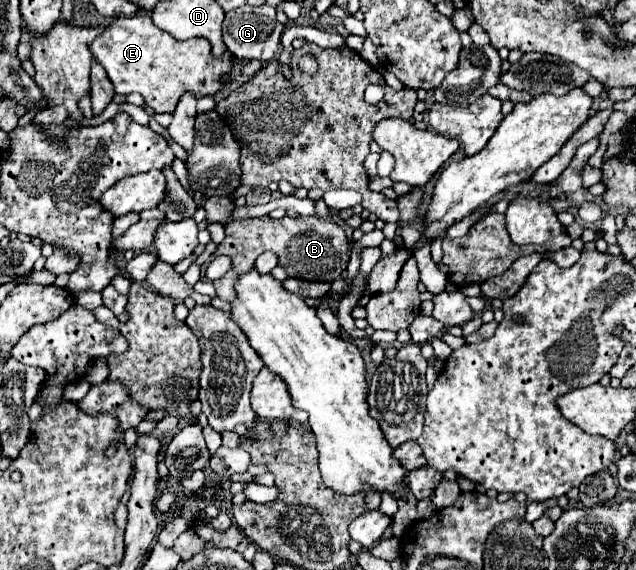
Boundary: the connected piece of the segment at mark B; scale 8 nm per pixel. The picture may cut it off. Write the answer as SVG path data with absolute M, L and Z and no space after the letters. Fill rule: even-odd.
M210 196L206 198L204 206L206 210L206 220L208 222L218 222L224 226L226 230L226 238L224 242L218 246L216 256L218 254L226 254L232 258L232 270L220 278L220 280L212 280L214 288L216 288L216 296L220 300L232 302L236 296L236 280L250 272L254 268L256 258L260 256L258 252L252 250L262 250L262 252L274 252L278 256L278 264L286 270L288 276L292 278L304 278L308 276L308 280L318 280L318 282L334 282L336 278L340 278L340 274L346 270L348 266L348 238L342 226L326 220L326 218L318 218L318 216L298 216L298 218L290 218L284 216L280 220L272 220L270 216L262 216L262 218L254 218L254 220L236 220L232 218L234 212L234 202L226 196Z

